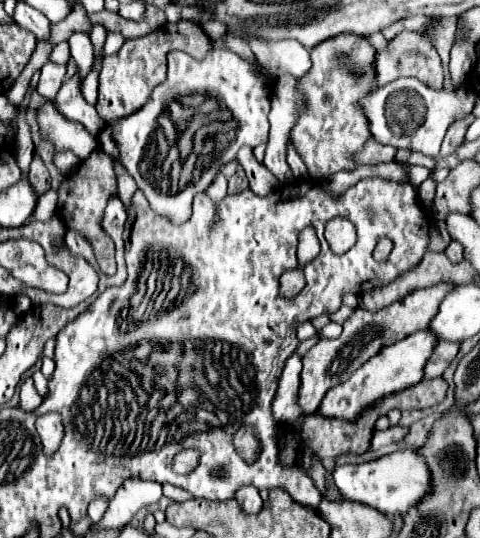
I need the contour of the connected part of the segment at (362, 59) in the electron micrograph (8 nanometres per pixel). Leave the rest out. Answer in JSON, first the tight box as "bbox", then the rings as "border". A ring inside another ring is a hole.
{"bbox":[291,34,375,180],"border":[[[351,34],[329,38],[311,50],[313,68],[299,80],[299,90],[307,94],[307,110],[303,110],[291,132],[291,142],[305,162],[311,180],[357,168],[351,162],[351,154],[371,138],[371,132],[367,132],[367,118],[355,110],[355,102],[375,90],[371,86],[371,58],[375,58],[375,48],[365,38],[351,38]]]}

